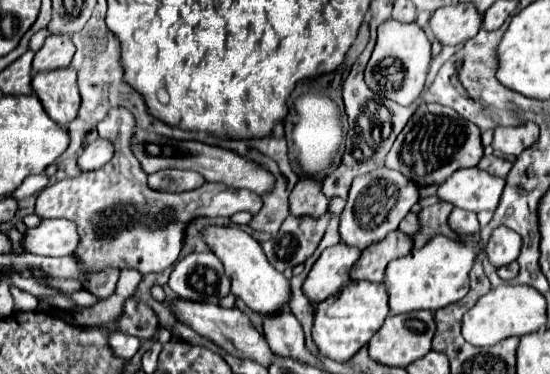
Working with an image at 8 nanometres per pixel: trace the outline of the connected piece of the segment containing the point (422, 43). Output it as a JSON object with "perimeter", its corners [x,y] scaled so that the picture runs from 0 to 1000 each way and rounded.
{"perimeter":[[[705,51],[687,72],[687,110],[665,174],[662,217],[680,249],[713,265],[724,281],[745,281],[771,238],[782,163],[782,104],[775,99],[771,78],[756,61],[727,61]]]}

